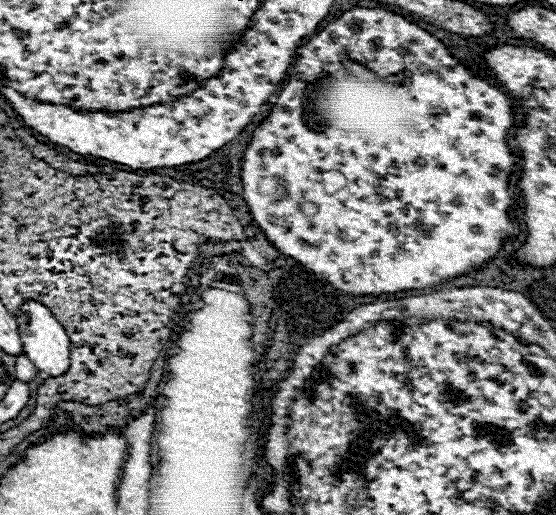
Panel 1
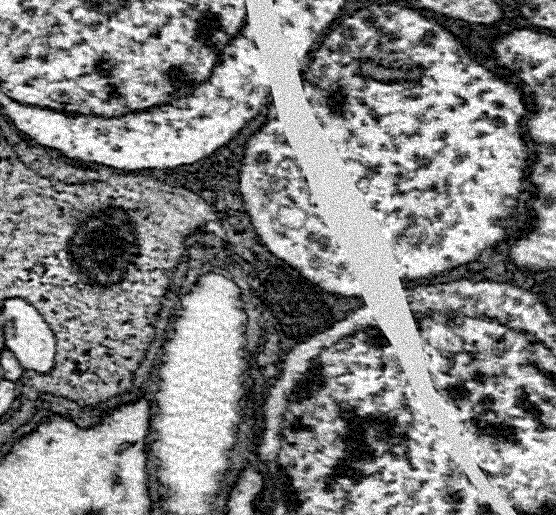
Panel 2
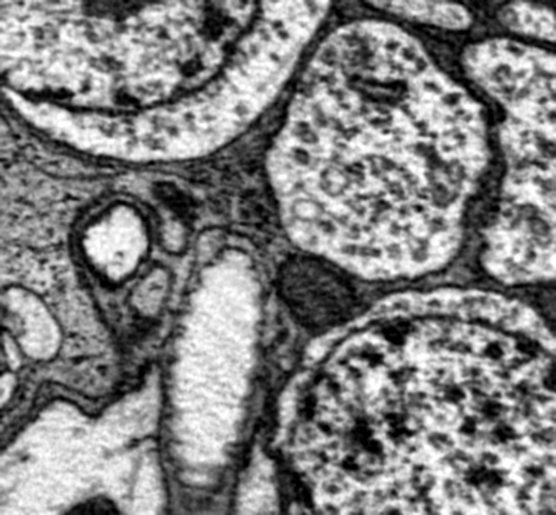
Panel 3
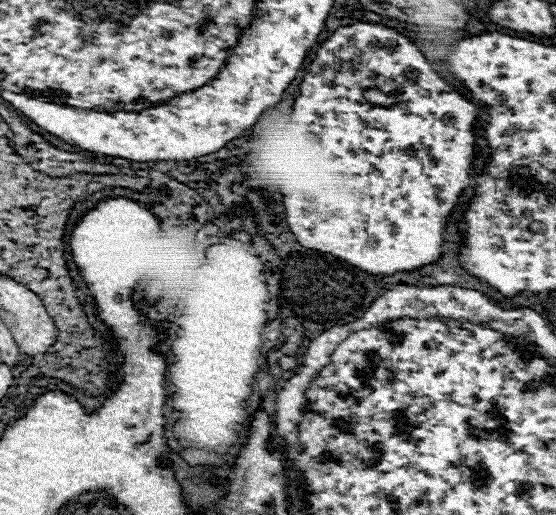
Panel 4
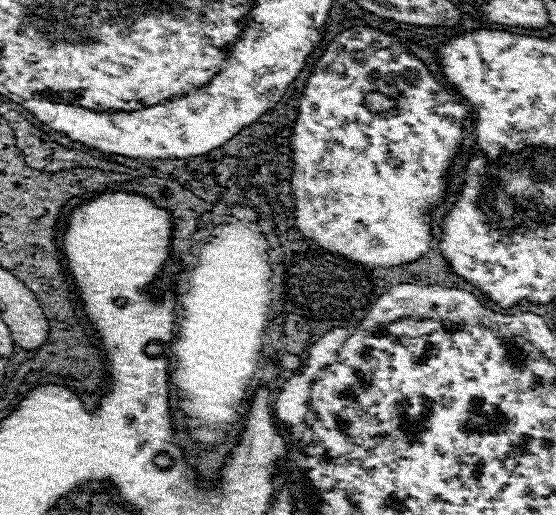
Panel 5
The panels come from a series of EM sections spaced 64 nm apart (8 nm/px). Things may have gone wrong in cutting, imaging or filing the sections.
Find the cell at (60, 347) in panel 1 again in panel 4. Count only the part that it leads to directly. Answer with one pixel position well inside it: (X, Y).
(34, 331)

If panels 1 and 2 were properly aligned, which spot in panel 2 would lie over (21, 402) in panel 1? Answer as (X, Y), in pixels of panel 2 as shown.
(14, 406)

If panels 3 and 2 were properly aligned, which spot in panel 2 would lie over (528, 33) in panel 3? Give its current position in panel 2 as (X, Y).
(548, 23)

